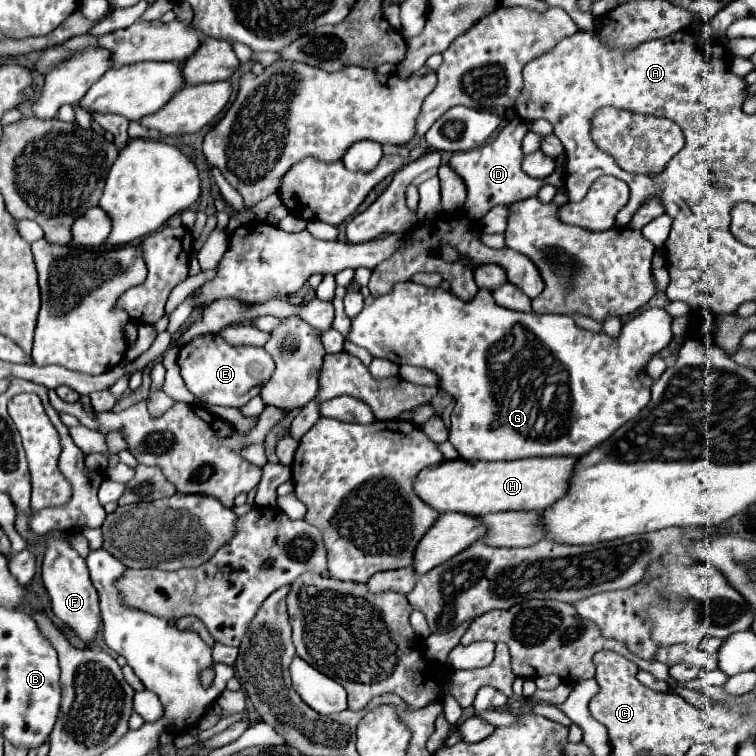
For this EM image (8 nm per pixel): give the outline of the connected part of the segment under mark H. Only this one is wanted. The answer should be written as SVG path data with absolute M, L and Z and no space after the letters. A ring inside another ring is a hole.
M528 457L516 461L444 461L442 465L426 467L414 489L422 501L428 501L430 507L436 507L440 513L458 511L466 515L488 515L510 509L526 509L526 511L544 511L554 505L554 501L566 495L566 487L570 485L574 463L578 457ZM530 501L550 501L550 503L530 503Z

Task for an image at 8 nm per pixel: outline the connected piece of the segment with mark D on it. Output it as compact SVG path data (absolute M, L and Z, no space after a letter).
M514 119L514 129L504 127L496 139L492 139L490 143L482 145L482 149L478 149L476 157L472 153L474 149L470 149L466 153L454 153L452 155L450 165L464 179L466 189L468 189L468 199L466 199L464 211L468 217L472 217L472 221L480 223L482 217L496 205L510 205L514 201L522 201L526 197L532 197L544 185L554 185L556 189L560 189L564 185L560 171L554 171L550 177L544 177L544 179L528 177L522 171L522 159L524 159L522 139L524 139L526 131L528 131L526 121Z

